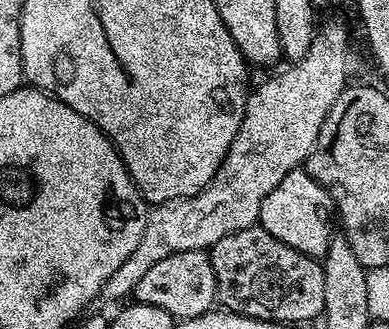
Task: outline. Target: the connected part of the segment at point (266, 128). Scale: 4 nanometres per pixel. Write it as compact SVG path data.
M341 21L320 22L319 28L314 32L311 47L307 47L307 55L303 59L292 62L282 73L269 77L257 90L250 92L245 98L245 114L239 123L239 131L235 131L235 139L211 183L206 189L200 189L190 197L180 197L174 201L164 201L161 205L153 205L147 215L147 227L143 227L143 235L139 238L139 244L135 251L127 255L127 259L103 283L100 300L121 301L133 292L133 288L143 279L147 267L155 267L159 259L167 259L167 255L175 255L179 251L191 251L192 249L210 250L219 239L231 235L235 231L243 231L258 224L263 199L283 183L283 178L291 171L302 168L309 153L315 147L319 139L319 131L339 95L347 88L345 76L349 73L349 29Z

